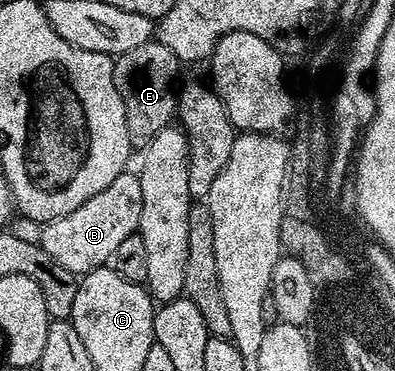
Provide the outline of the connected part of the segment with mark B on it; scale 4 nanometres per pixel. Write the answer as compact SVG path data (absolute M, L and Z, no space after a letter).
M123 172L116 176L116 180L112 180L112 184L108 184L108 188L104 188L104 192L96 192L92 200L84 200L76 212L68 212L68 216L60 216L45 223L41 227L40 245L44 252L48 252L48 256L52 256L52 260L56 260L56 264L68 268L68 272L79 276L90 274L113 259L124 236L138 233L140 203L140 180L137 173Z

